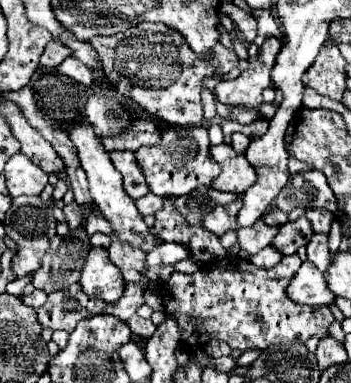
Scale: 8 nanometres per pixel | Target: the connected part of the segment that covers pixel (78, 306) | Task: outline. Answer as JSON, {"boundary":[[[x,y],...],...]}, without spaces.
{"boundary":[[[68,287],[64,291],[54,291],[48,295],[48,301],[38,309],[38,321],[46,329],[64,329],[72,333],[80,319],[97,313],[110,313],[110,303],[104,303],[99,295],[85,294],[82,288],[80,292],[78,287]]]}

